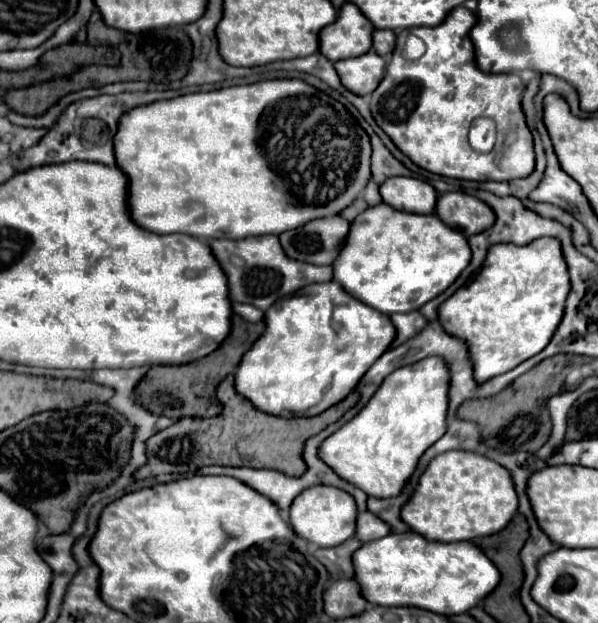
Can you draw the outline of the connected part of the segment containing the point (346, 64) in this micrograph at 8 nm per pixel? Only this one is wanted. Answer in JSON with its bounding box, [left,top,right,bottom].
[334,50,384,96]

